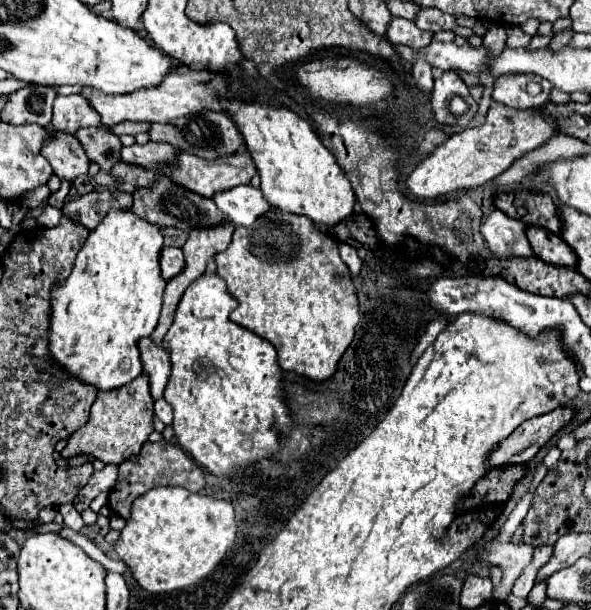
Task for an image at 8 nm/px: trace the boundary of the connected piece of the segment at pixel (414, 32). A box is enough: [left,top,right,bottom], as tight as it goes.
[387,18,433,48]

